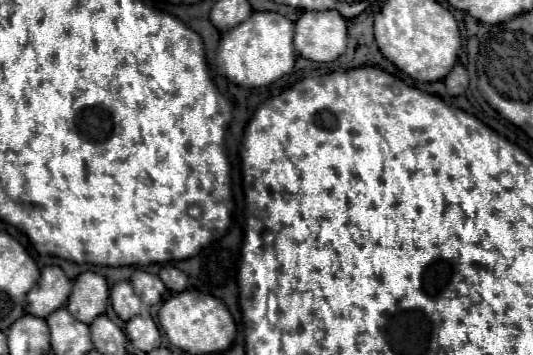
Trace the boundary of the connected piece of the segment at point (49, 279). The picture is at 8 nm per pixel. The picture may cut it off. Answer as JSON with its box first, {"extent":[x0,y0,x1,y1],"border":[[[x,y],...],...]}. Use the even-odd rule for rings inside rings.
{"extent":[25,266,71,318],"border":[[[45,266],[39,282],[27,294],[25,310],[31,316],[47,318],[51,312],[67,304],[69,292],[71,292],[71,280],[61,272],[61,268]]]}

